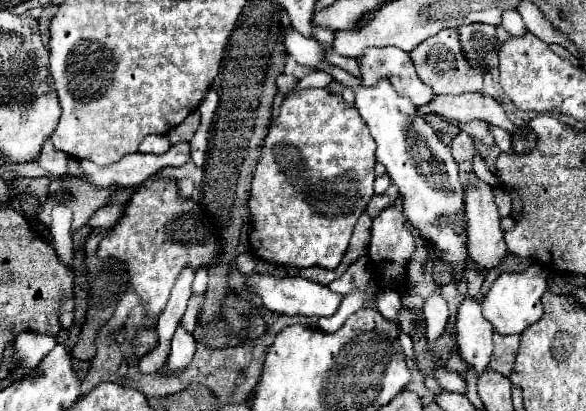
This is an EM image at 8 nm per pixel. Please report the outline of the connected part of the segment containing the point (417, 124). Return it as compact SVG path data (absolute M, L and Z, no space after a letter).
M283 28L283 42L287 52L297 58L297 62L313 68L313 70L325 70L329 72L339 84L351 86L355 90L355 106L365 120L365 124L371 130L373 140L377 142L377 162L381 162L387 168L387 174L391 180L399 186L399 194L403 198L405 216L411 220L413 226L421 230L425 240L431 242L435 254L455 266L455 280L463 278L465 272L465 260L467 260L467 246L465 234L455 234L451 226L447 228L435 228L433 220L443 214L461 214L463 208L463 192L459 184L459 172L457 162L451 158L449 146L441 142L439 134L427 124L427 120L417 114L417 108L407 96L399 95L389 80L379 80L377 86L365 88L361 86L359 78L349 76L337 66L329 66L321 54L325 52L313 38L305 38L295 30Z

